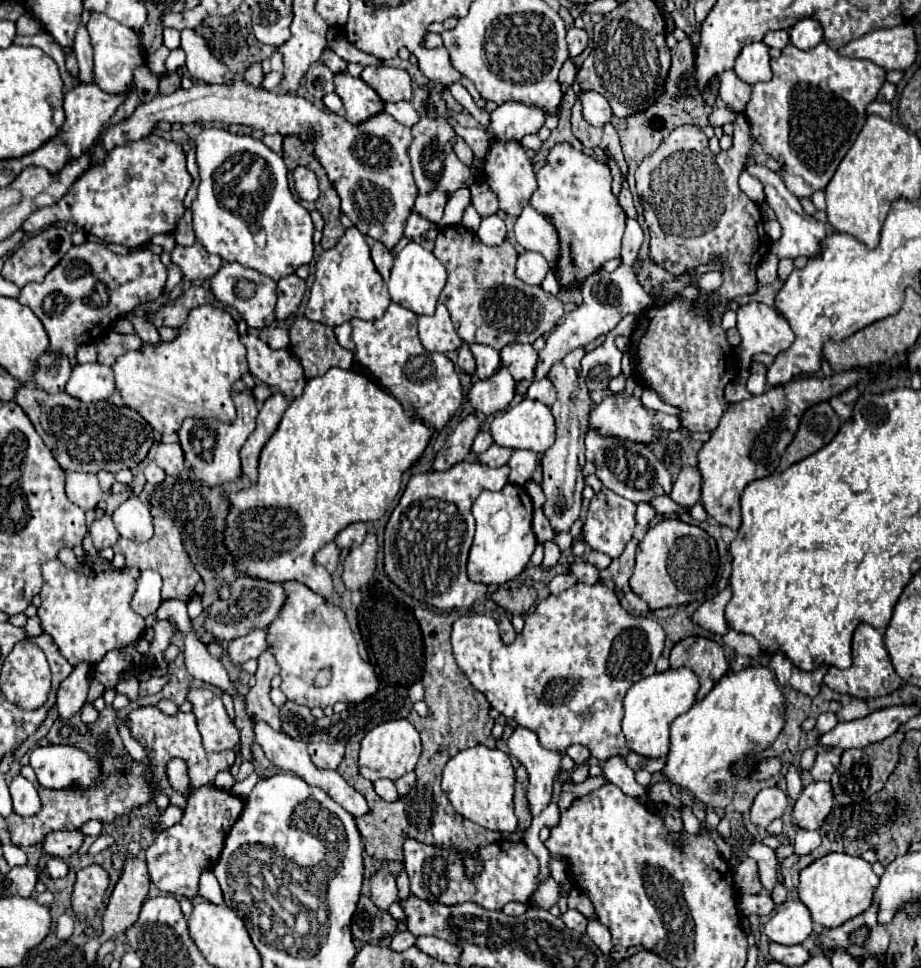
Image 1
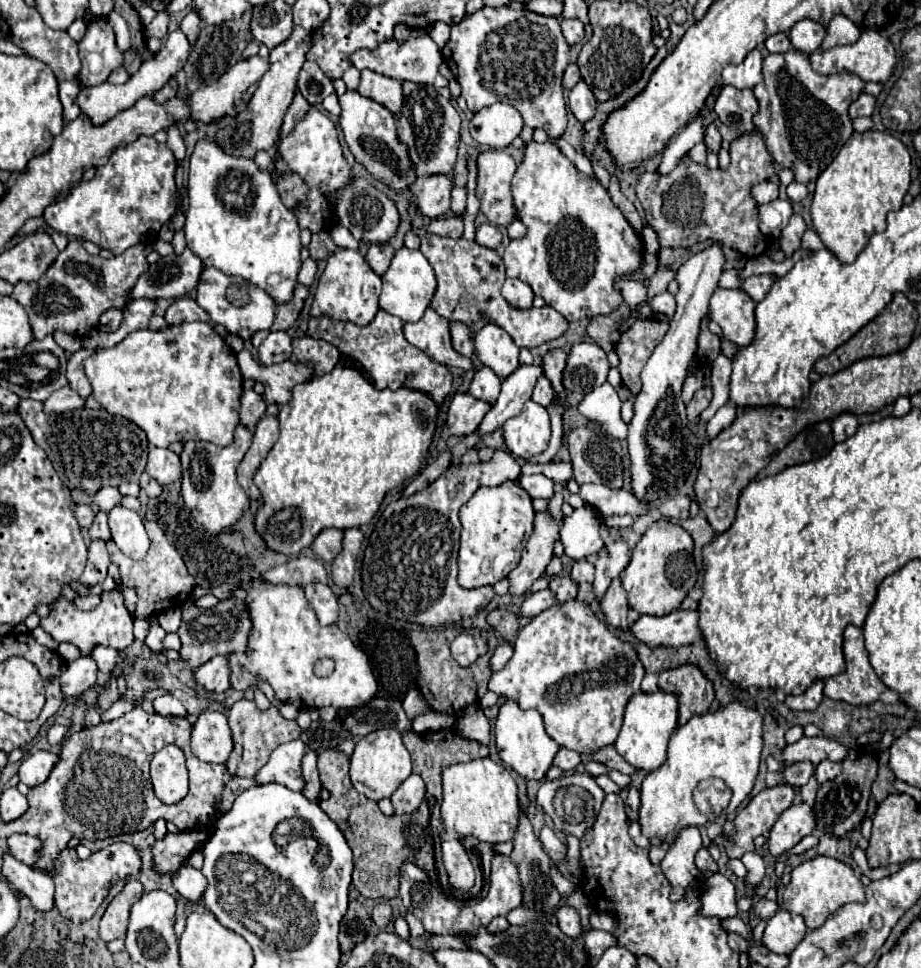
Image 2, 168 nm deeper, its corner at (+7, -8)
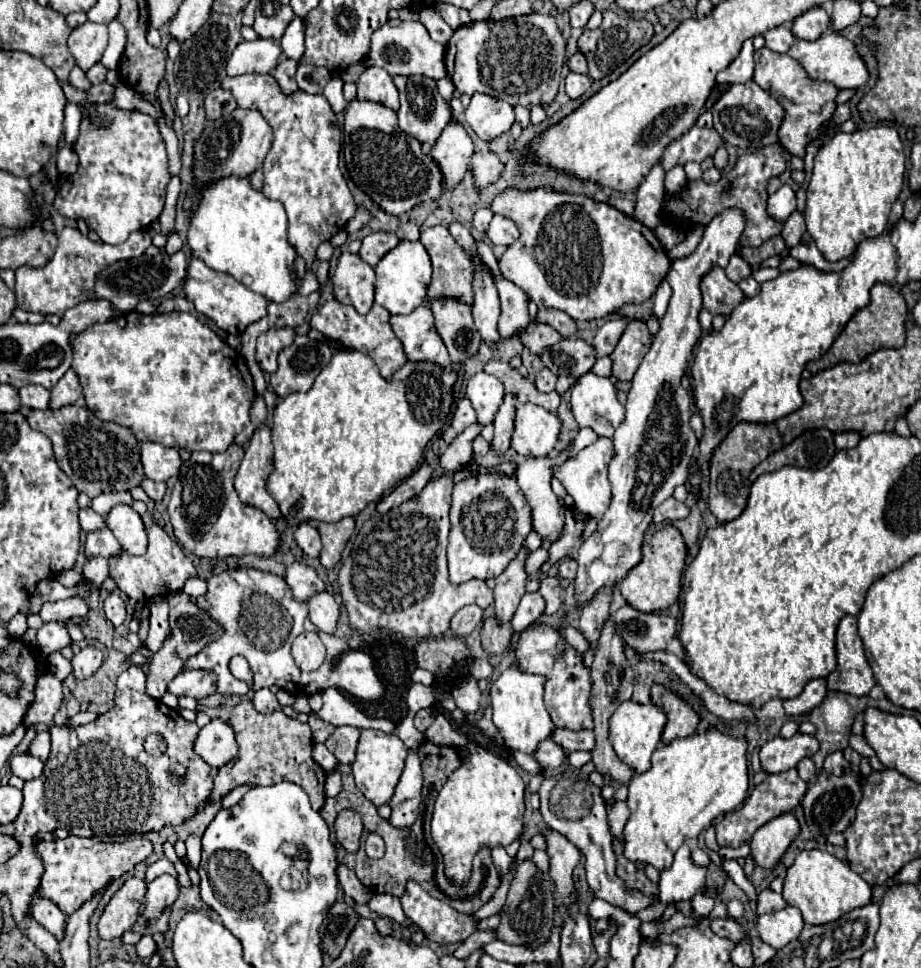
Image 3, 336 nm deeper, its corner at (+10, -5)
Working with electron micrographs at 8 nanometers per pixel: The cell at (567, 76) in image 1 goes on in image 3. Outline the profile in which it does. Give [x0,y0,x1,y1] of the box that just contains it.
[568,52,588,74]

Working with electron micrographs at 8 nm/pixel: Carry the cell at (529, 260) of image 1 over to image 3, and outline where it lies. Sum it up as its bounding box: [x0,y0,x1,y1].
[496,278,530,338]

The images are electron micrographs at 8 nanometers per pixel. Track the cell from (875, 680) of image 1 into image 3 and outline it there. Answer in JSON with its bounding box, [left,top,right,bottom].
[826,616,876,696]

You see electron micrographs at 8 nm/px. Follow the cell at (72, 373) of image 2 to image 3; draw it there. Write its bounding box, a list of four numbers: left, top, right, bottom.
[50,368,82,408]

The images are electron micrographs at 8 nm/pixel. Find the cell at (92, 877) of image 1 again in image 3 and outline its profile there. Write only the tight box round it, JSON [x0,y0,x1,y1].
[36,836,152,914]

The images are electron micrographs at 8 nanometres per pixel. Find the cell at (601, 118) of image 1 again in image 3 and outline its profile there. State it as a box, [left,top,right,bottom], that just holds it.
[566,72,592,100]

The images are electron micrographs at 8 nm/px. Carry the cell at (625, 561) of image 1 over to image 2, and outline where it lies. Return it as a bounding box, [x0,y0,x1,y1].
[601,577,629,629]

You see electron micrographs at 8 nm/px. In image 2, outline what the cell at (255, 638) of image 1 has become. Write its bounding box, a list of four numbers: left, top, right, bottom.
[195,655,229,693]

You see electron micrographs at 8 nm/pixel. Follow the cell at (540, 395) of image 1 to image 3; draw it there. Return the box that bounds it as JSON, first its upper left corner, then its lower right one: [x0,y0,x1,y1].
[536,368,556,392]

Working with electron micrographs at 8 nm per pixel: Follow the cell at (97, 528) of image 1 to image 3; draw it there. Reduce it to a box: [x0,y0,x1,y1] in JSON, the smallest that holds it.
[84,556,108,586]

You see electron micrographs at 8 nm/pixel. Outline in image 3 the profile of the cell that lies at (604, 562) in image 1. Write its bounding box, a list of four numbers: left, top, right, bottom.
[558,558,578,580]

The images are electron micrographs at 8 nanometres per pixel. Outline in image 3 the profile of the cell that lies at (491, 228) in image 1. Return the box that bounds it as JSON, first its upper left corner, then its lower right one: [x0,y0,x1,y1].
[486,216,520,246]

